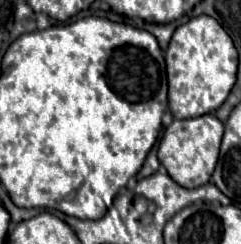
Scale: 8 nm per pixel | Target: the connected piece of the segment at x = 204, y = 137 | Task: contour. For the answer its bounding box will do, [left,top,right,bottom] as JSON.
[159,114,223,188]

